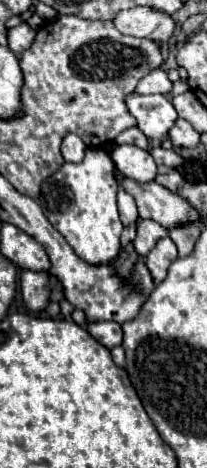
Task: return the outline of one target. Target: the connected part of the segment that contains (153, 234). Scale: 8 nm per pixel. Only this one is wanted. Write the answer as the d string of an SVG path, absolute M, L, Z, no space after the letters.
M150 219L140 221L140 223L138 223L138 235L136 235L136 239L134 239L136 253L138 253L140 257L146 257L146 255L152 251L152 247L154 247L162 237L166 237L166 235L168 235L168 229L162 227L160 223L150 221Z

